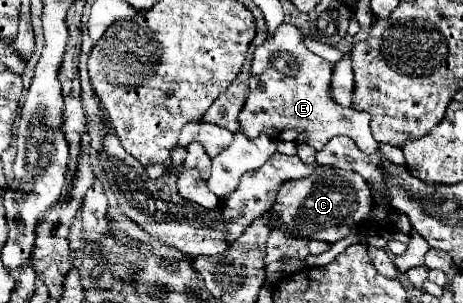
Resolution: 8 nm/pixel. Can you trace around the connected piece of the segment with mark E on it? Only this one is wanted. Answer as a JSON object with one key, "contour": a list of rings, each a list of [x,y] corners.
{"contour":[[[293,24],[279,26],[267,40],[255,50],[249,78],[249,98],[239,114],[241,130],[249,138],[269,134],[275,140],[289,140],[295,144],[309,144],[321,150],[333,136],[349,136],[357,148],[365,154],[379,150],[371,132],[369,114],[353,108],[345,108],[333,100],[331,92],[333,64],[313,54],[305,46],[305,36]]]}

